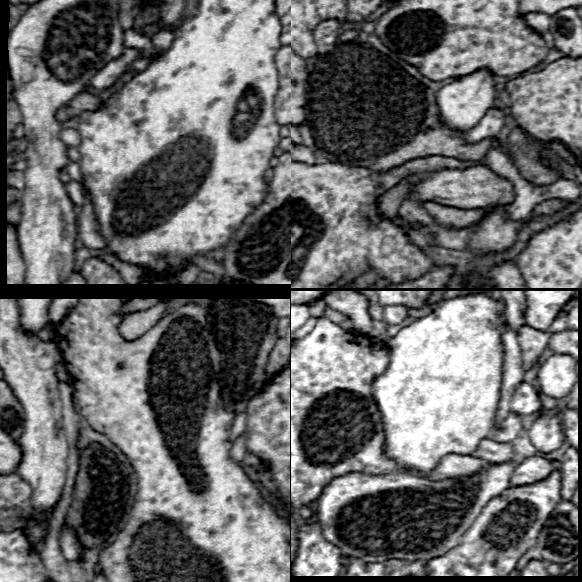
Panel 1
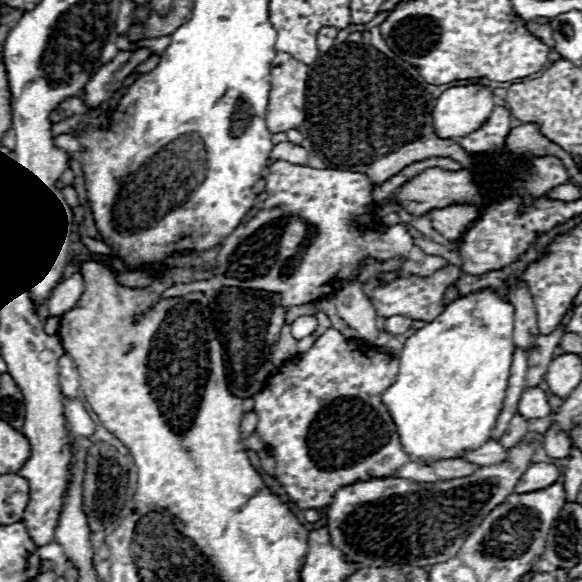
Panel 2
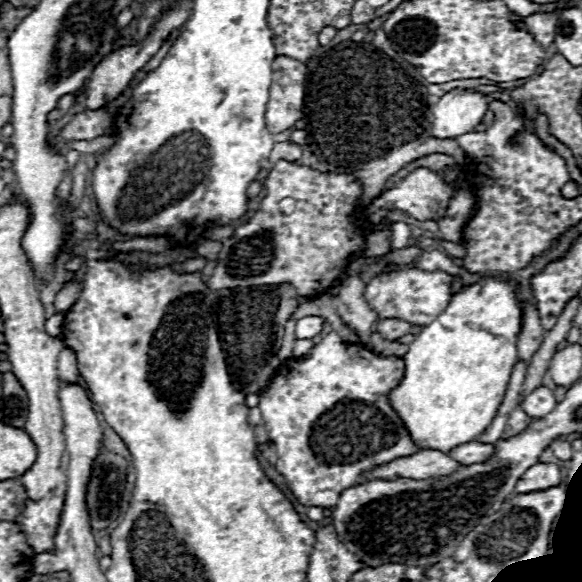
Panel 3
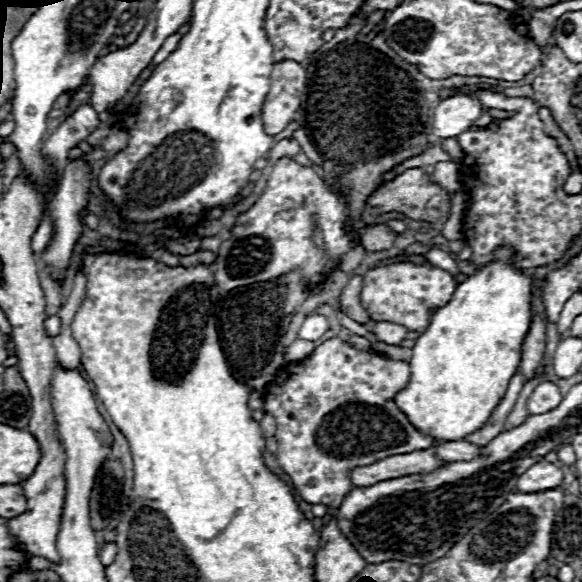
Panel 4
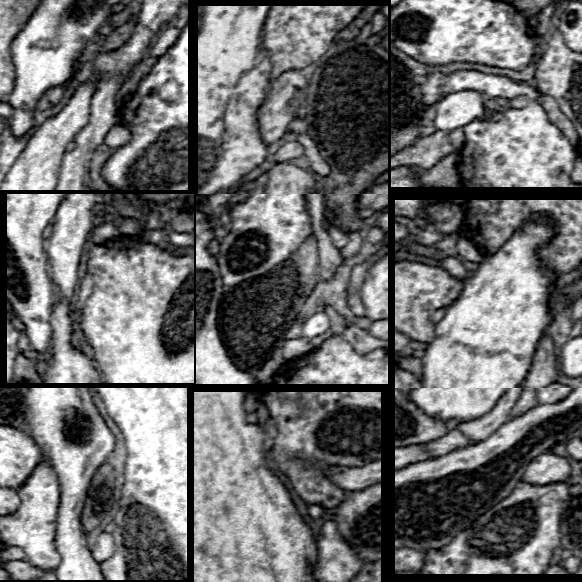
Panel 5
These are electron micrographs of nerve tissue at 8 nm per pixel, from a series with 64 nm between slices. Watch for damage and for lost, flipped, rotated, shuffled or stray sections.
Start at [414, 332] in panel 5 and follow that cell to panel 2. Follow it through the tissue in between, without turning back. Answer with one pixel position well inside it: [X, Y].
[420, 298]

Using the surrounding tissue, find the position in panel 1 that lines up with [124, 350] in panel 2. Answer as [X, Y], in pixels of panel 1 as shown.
[123, 358]

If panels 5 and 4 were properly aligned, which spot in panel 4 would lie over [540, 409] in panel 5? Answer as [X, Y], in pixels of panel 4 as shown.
[533, 417]

